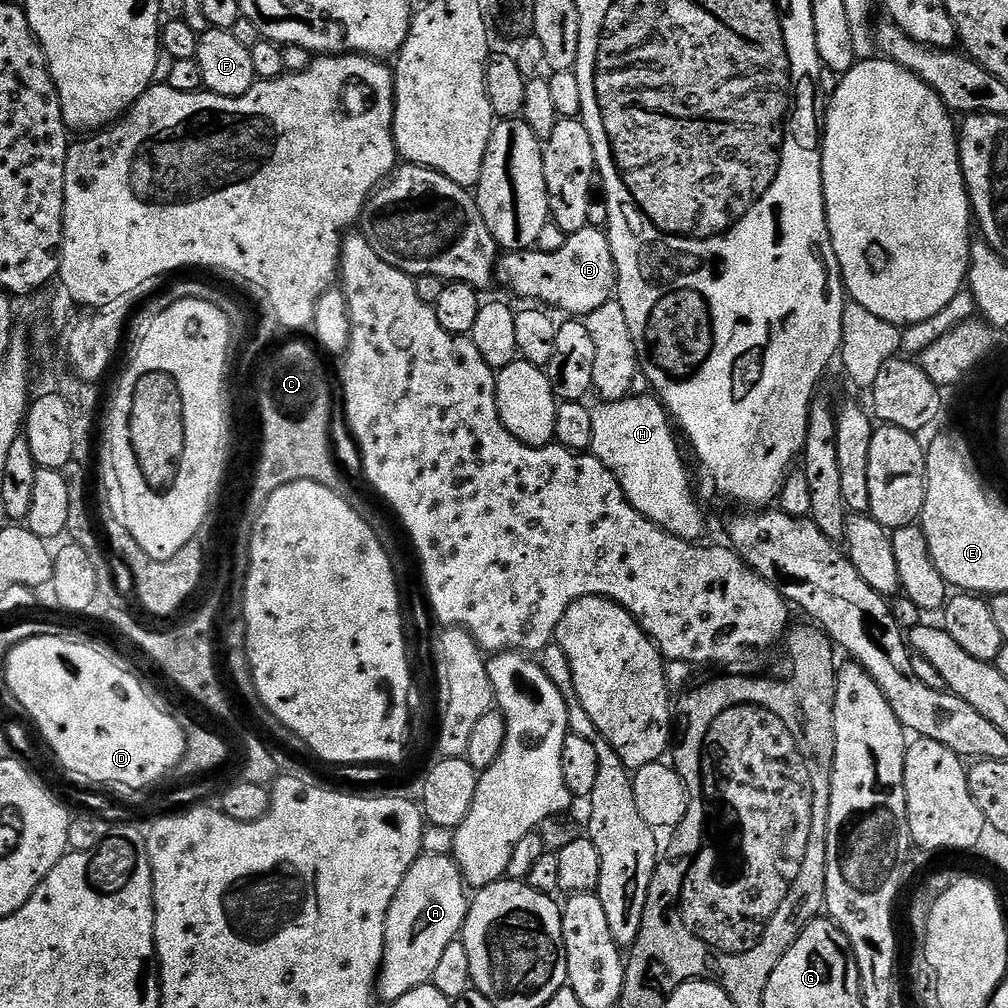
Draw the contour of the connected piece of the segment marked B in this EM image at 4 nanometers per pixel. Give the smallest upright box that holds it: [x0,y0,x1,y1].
[494,226,616,318]

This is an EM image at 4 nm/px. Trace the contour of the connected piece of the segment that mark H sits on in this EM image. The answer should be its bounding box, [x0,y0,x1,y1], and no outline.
[591,394,704,541]

